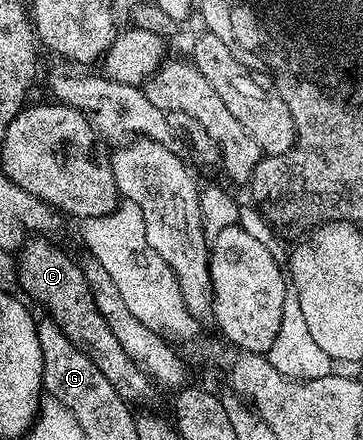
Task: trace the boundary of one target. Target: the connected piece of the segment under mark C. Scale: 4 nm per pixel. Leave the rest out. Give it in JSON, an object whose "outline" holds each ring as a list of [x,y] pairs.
{"outline":[[[30,238],[20,248],[20,290],[25,290],[35,302],[45,306],[44,314],[55,325],[59,325],[65,336],[76,347],[83,349],[83,353],[87,353],[87,357],[91,357],[95,365],[99,365],[99,373],[103,373],[103,377],[107,377],[107,381],[115,385],[115,393],[119,393],[119,397],[123,397],[130,405],[147,402],[155,392],[155,384],[148,373],[137,367],[131,357],[127,357],[123,345],[119,345],[115,333],[111,333],[111,325],[107,325],[103,313],[99,311],[93,290],[89,288],[84,266],[80,262],[77,264],[63,248],[56,247],[45,239],[48,238]]]}

